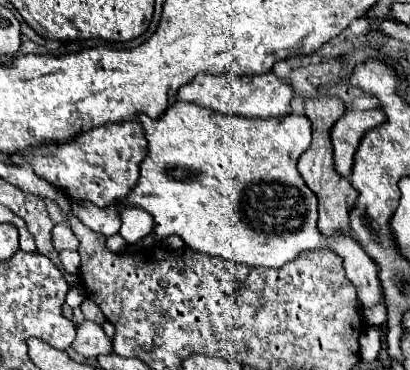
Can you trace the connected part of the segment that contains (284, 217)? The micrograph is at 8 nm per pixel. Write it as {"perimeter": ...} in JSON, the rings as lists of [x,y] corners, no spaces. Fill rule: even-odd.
{"perimeter":[[[174,103],[160,119],[150,119],[146,115],[138,115],[138,121],[142,123],[144,131],[146,131],[146,139],[148,139],[148,155],[146,159],[140,163],[140,179],[138,179],[138,185],[128,193],[126,199],[114,203],[112,207],[106,207],[106,209],[100,209],[96,205],[90,205],[86,201],[80,201],[74,203],[72,201],[72,213],[76,217],[80,217],[80,221],[90,227],[92,231],[104,235],[104,237],[110,237],[114,233],[118,233],[120,229],[120,215],[118,215],[118,207],[124,203],[124,205],[138,205],[142,209],[146,209],[152,217],[154,217],[154,235],[158,237],[158,243],[162,243],[164,237],[176,233],[184,239],[184,243],[190,247],[190,249],[196,249],[196,251],[202,251],[202,253],[208,253],[208,255],[218,255],[218,257],[224,257],[228,261],[234,261],[234,263],[244,263],[244,265],[252,265],[252,267],[282,267],[284,263],[292,261],[294,257],[298,257],[302,251],[312,251],[312,249],[330,249],[334,251],[336,255],[342,257],[344,261],[344,269],[346,269],[346,275],[348,279],[354,283],[356,291],[358,291],[358,301],[364,309],[370,309],[374,307],[376,303],[384,303],[384,297],[382,297],[382,289],[380,289],[380,281],[378,281],[378,267],[376,263],[364,253],[364,249],[358,245],[358,241],[350,235],[350,233],[334,233],[330,237],[322,235],[316,221],[318,221],[318,199],[314,197],[314,193],[310,189],[304,187],[304,181],[296,169],[296,163],[298,163],[298,157],[308,149],[312,140],[312,123],[306,115],[296,115],[296,113],[290,113],[286,117],[274,117],[274,119],[246,119],[246,117],[240,117],[240,115],[224,115],[224,113],[216,113],[212,109],[206,109],[206,107],[200,107],[200,105],[194,105],[194,103]]]}

